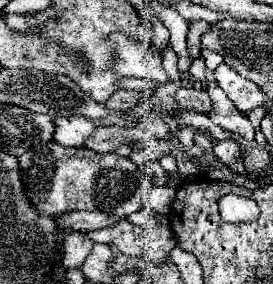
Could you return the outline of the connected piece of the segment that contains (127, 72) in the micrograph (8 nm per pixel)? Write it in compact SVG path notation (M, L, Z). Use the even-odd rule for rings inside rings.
M113 31L111 41L117 45L115 73L121 77L141 77L149 83L169 83L169 75L161 65L161 51L135 41L123 31Z

